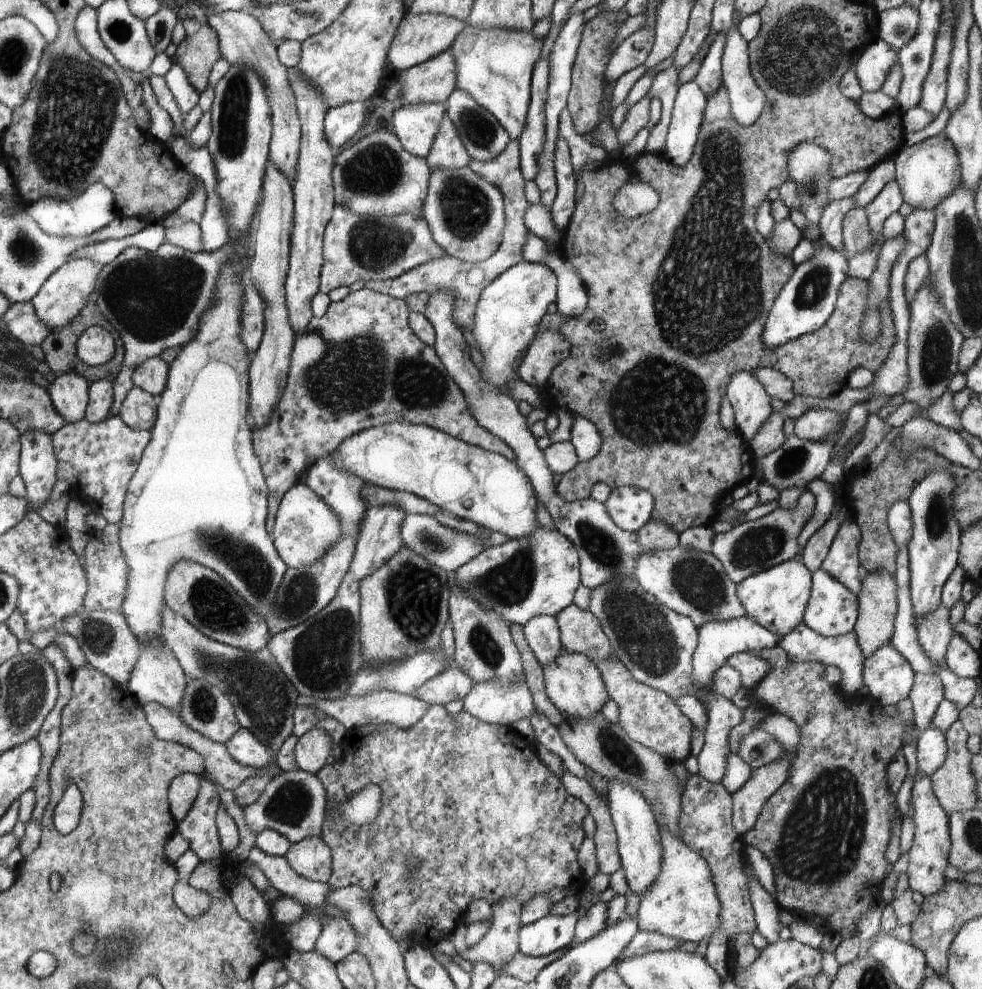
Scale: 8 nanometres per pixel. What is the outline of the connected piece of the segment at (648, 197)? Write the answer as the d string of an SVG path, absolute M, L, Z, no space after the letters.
M632 178L616 192L616 196L612 198L612 206L620 216L632 220L650 214L656 208L658 201L658 193L652 186L648 186L638 178Z

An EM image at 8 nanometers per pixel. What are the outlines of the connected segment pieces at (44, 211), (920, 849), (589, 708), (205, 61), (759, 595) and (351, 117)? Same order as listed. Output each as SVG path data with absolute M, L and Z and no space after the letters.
M92 184L70 202L46 197L26 205L26 210L30 214L30 218L35 220L44 232L52 236L70 236L70 238L91 235L93 232L108 226L118 216L112 192L108 187L97 184Z
M917 773L912 782L911 791L912 818L916 824L916 832L912 848L908 852L909 867L907 870L909 889L913 893L922 894L924 898L938 894L946 884L945 869L949 864L951 840L949 834L949 816L946 816L938 798L932 790L932 779Z
M562 651L554 664L543 668L544 684L550 702L560 710L563 716L572 716L576 720L586 720L598 712L602 712L604 702L608 700L608 693L598 668L584 656L584 654L572 654Z
M194 18L182 22L185 36L177 43L173 60L184 70L192 88L202 94L208 86L212 67L221 55L218 35L208 23L200 24Z
M792 559L735 584L736 594L748 617L768 632L784 638L788 633L794 632L798 624L802 624L812 590L812 576L812 572L804 568L802 561Z
M363 102L342 104L327 110L324 118L324 138L337 151L342 144L346 144L368 117Z

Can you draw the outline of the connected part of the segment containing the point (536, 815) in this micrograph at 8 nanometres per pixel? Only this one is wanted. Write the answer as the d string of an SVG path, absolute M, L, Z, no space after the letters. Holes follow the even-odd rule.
M430 705L426 714L409 729L388 723L372 724L372 726L363 726L361 729L349 730L339 744L338 751L340 752L340 760L329 765L326 764L315 774L326 791L327 816L321 830L321 838L330 848L333 857L332 875L327 884L331 889L344 888L348 885L358 885L360 888L364 888L370 896L370 902L374 906L378 920L396 942L400 938L406 938L406 940L410 940L410 949L415 946L431 949L442 938L448 939L474 900L486 900L490 906L496 906L504 898L516 898L523 907L534 896L542 894L554 906L556 902L560 902L564 898L578 897L578 894L582 892L586 878L583 876L578 862L578 852L584 838L586 838L582 822L589 812L588 807L579 798L568 794L564 781L558 780L548 770L548 766L538 758L534 743L519 735L511 726L488 724L468 712L460 711L451 716L446 712L444 706ZM370 784L380 788L380 798L382 798L380 814L376 816L376 820L358 828L358 826L348 826L348 824L344 824L344 820L340 820L340 816L334 816L334 810L340 812L340 804L346 798L358 794L362 788L366 788ZM410 856L418 858L418 866L414 870L410 870L406 864Z

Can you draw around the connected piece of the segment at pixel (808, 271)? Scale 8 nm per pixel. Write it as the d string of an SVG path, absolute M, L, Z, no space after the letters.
M822 238L816 241L818 252L804 264L796 266L792 278L788 280L788 284L782 288L782 292L774 301L762 330L762 344L766 348L778 348L802 334L822 328L834 312L838 288L849 275L849 268L847 257L828 243L822 244L822 241Z

